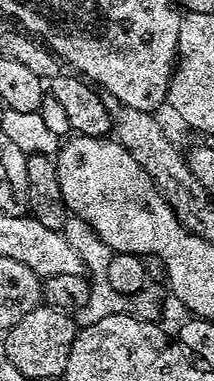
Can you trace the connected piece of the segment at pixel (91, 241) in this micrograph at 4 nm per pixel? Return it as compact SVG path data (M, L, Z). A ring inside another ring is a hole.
M70 217L66 220L64 234L69 245L76 249L76 253L83 259L83 265L88 272L90 282L89 297L82 308L75 310L74 319L79 326L86 326L88 324L95 324L103 317L114 315L135 314L138 319L148 320L150 322L157 322L160 317L162 309L162 295L153 289L147 287L142 290L140 294L124 295L116 292L116 289L109 285L106 277L106 270L108 269L108 261L111 257L111 249L108 245L104 245L104 241L100 241L100 237L90 228L83 219L77 217Z

